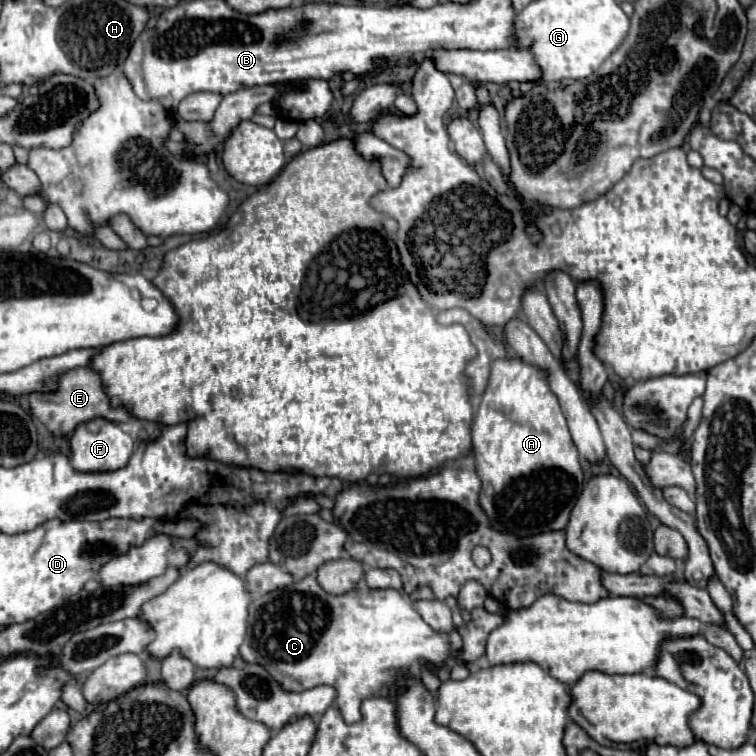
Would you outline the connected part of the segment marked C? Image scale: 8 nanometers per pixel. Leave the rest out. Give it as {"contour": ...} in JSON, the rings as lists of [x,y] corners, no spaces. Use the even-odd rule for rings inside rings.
{"contour":[[[314,576],[304,578],[300,582],[294,582],[294,586],[286,586],[282,590],[274,590],[264,596],[256,596],[250,606],[250,638],[244,640],[240,652],[242,658],[250,664],[262,664],[284,690],[302,692],[320,684],[330,684],[338,690],[336,706],[346,718],[346,722],[360,722],[360,704],[362,700],[376,694],[388,680],[394,680],[400,672],[408,672],[412,664],[428,664],[428,666],[444,666],[450,658],[456,662],[462,662],[466,666],[474,664],[478,658],[486,654],[486,638],[488,634],[498,628],[504,622],[504,612],[490,614],[482,606],[472,610],[472,618],[468,624],[456,628],[462,636],[462,648],[452,650],[450,648],[450,636],[446,632],[432,630],[422,616],[412,608],[410,600],[398,592],[398,590],[370,590],[370,588],[358,588],[342,596],[328,594],[322,590],[318,580]]]}

